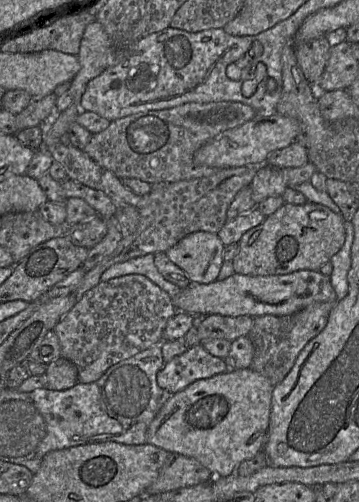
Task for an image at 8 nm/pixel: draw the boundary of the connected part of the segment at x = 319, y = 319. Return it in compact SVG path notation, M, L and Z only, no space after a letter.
M314 303L291 315L254 317L253 327L248 334L254 346L251 368L268 378L274 386L279 384L290 372L305 345L325 328L335 304Z

